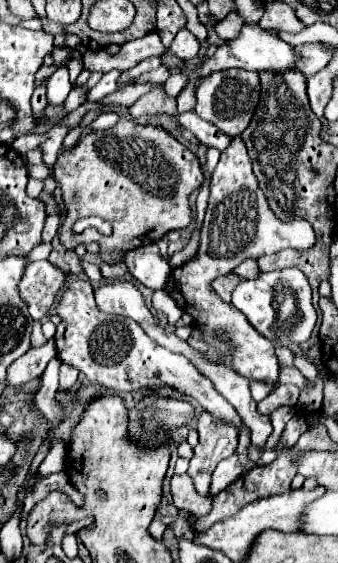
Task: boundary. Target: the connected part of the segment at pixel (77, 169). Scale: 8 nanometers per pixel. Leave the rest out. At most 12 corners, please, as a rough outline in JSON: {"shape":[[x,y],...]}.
{"shape":[[137,120],[61,150],[67,218],[113,224],[107,264],[193,222],[197,156]]}

